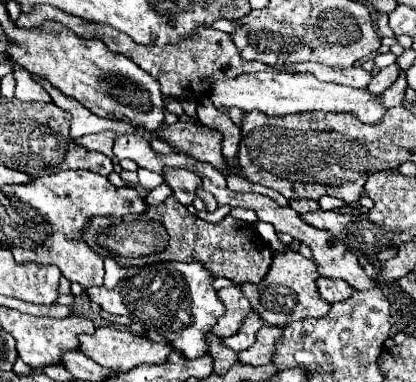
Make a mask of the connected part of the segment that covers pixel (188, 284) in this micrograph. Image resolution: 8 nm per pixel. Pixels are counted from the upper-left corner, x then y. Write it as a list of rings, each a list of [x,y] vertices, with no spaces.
[[[158,261],[144,267],[128,267],[126,275],[116,283],[114,289],[90,287],[86,293],[90,301],[96,301],[104,311],[114,315],[126,315],[134,323],[146,329],[158,331],[174,349],[182,351],[188,359],[196,359],[208,353],[206,335],[226,313],[214,289],[214,273],[200,263],[180,261]]]

